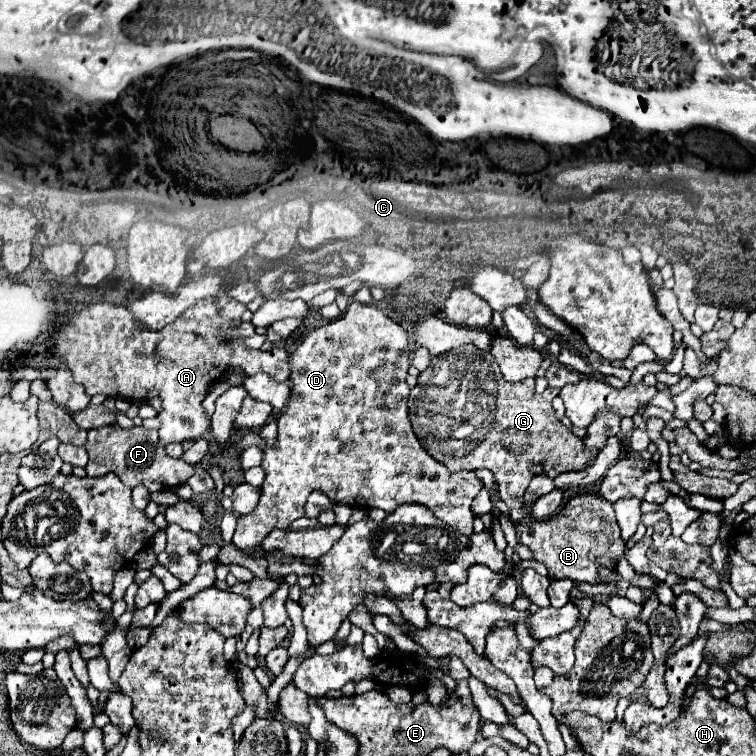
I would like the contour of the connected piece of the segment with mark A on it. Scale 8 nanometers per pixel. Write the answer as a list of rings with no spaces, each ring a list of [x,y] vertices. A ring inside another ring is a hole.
[[[227,292],[199,300],[183,312],[173,324],[163,330],[147,330],[129,314],[125,306],[97,302],[75,312],[57,332],[57,350],[67,362],[77,384],[85,386],[87,394],[119,396],[129,400],[161,398],[163,410],[159,412],[159,442],[185,442],[201,438],[211,422],[203,414],[203,398],[207,384],[219,380],[231,366],[245,368],[245,374],[265,372],[277,382],[289,382],[289,354],[285,348],[271,352],[249,350],[241,340],[225,342],[219,332],[235,328],[245,304],[235,302]]]

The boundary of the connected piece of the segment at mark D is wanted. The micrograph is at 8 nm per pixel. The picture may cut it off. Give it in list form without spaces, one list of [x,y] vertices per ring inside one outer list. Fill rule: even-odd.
[[[351,302],[341,318],[301,338],[301,344],[291,354],[293,392],[285,412],[281,412],[277,418],[277,446],[267,448],[259,432],[247,432],[237,448],[239,452],[251,444],[265,448],[261,464],[265,470],[265,480],[259,488],[261,500],[251,514],[237,518],[237,530],[233,536],[233,544],[237,548],[253,550],[271,530],[287,530],[293,520],[305,516],[303,508],[313,490],[323,490],[333,502],[345,502],[353,508],[381,508],[387,514],[399,504],[423,504],[439,520],[445,520],[445,524],[453,526],[461,534],[473,534],[471,502],[483,484],[477,480],[475,472],[449,472],[443,464],[423,452],[421,444],[417,442],[407,418],[407,346],[409,332],[401,324],[393,322],[379,306],[359,302]]]

